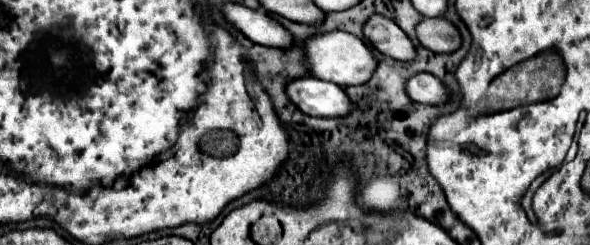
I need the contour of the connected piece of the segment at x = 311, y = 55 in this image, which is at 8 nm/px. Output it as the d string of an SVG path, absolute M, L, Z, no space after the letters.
M338 29L308 37L304 41L304 59L306 59L308 71L312 77L318 77L322 81L332 81L340 87L366 83L376 69L376 59L372 57L368 45L362 39L358 39L356 35L338 31Z

